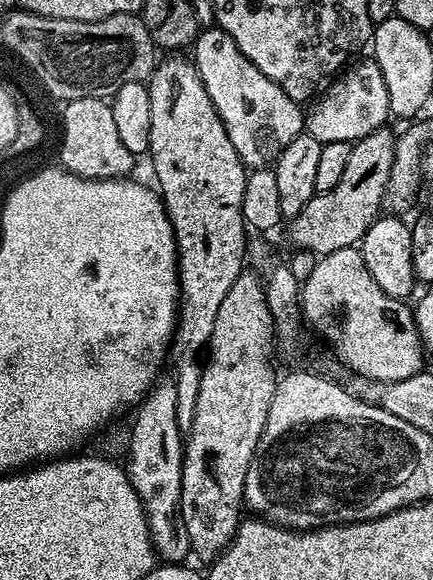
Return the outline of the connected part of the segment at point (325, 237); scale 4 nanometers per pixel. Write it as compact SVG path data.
M387 126L378 128L373 130L373 134L354 141L341 182L337 182L333 190L316 194L301 214L290 217L291 240L296 249L321 257L333 254L333 250L354 248L362 241L369 226L379 219L385 204L391 157L395 154L397 139L396 133L391 133L389 129Z

